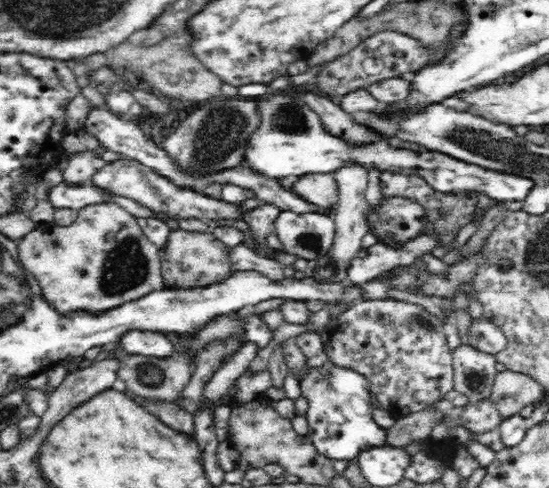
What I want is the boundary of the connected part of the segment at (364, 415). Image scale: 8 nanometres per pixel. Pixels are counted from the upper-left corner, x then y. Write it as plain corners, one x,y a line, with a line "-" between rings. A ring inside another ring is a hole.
305,332
294,338
295,345
303,351
310,365
310,375
304,382
300,382
302,397
308,399
310,405
308,417
310,425
309,434
312,444
318,450
318,453
331,459
346,459
353,461
360,451
371,446
386,446
388,443
388,431
381,427
373,419
372,408
374,405
373,396
368,381
362,375
352,371
352,369
342,369
328,362
324,348
322,348
321,339
315,335
315,332

